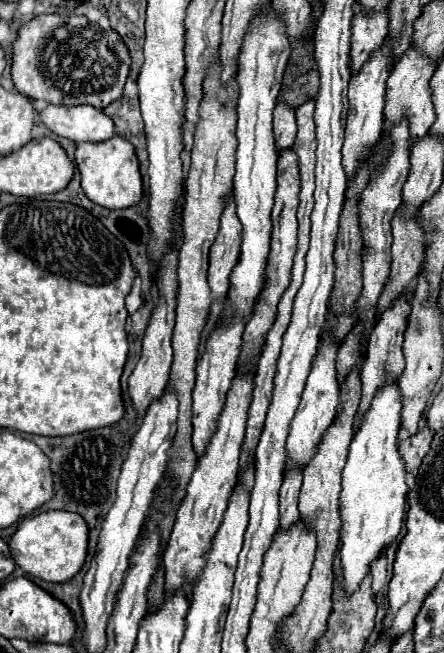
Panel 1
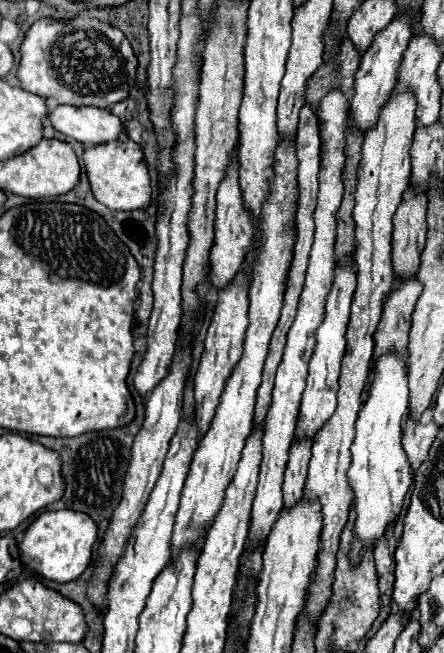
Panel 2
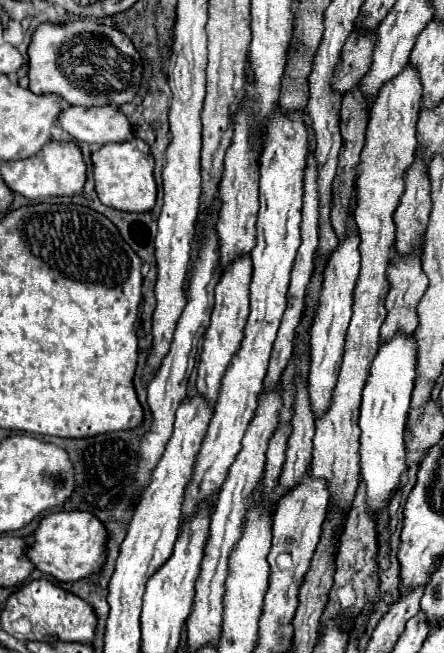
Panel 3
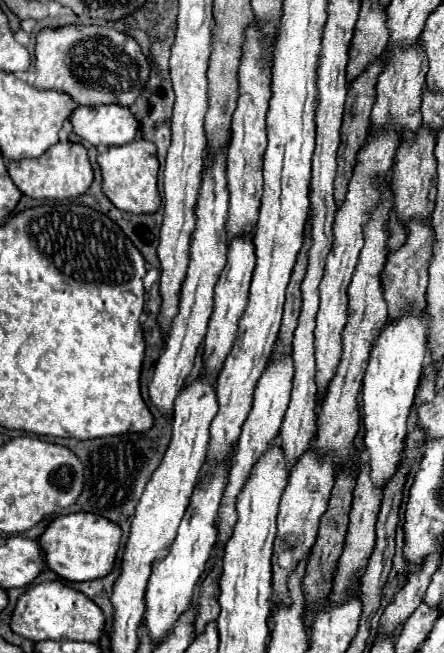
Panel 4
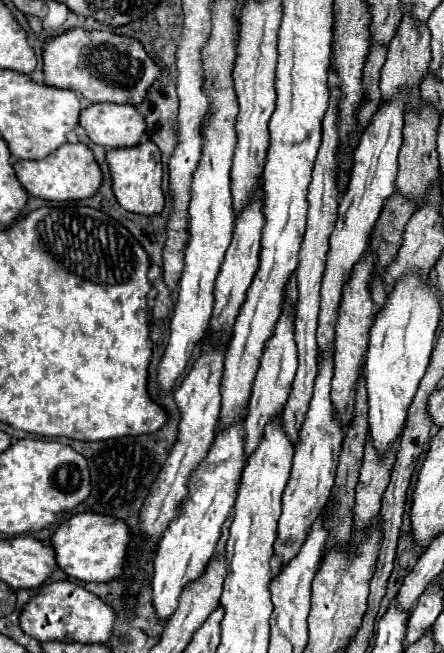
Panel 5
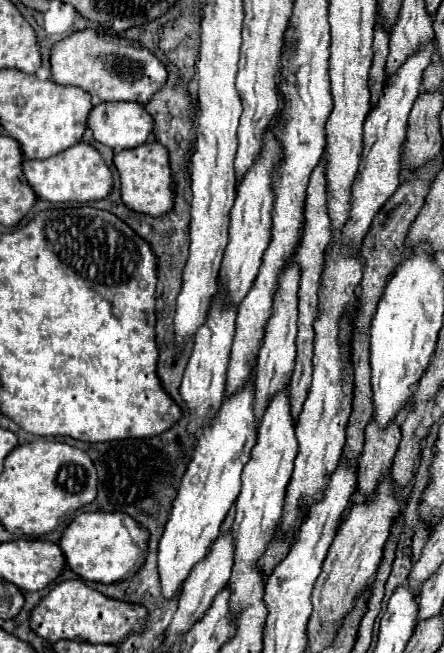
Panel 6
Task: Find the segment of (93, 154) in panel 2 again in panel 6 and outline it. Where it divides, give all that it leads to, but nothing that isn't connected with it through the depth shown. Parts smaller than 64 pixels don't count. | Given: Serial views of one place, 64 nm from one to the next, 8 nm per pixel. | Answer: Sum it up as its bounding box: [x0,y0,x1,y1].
[114,140,174,216]

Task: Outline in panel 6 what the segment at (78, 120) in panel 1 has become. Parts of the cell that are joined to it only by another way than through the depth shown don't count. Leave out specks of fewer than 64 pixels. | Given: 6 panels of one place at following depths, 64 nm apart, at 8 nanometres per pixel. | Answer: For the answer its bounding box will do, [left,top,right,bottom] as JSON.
[90,102,154,152]

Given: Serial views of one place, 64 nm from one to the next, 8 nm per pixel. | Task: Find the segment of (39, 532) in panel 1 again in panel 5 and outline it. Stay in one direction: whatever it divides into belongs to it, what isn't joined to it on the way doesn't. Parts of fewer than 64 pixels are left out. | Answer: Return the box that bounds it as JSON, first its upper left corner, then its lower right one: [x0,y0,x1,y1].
[50,512,132,582]

